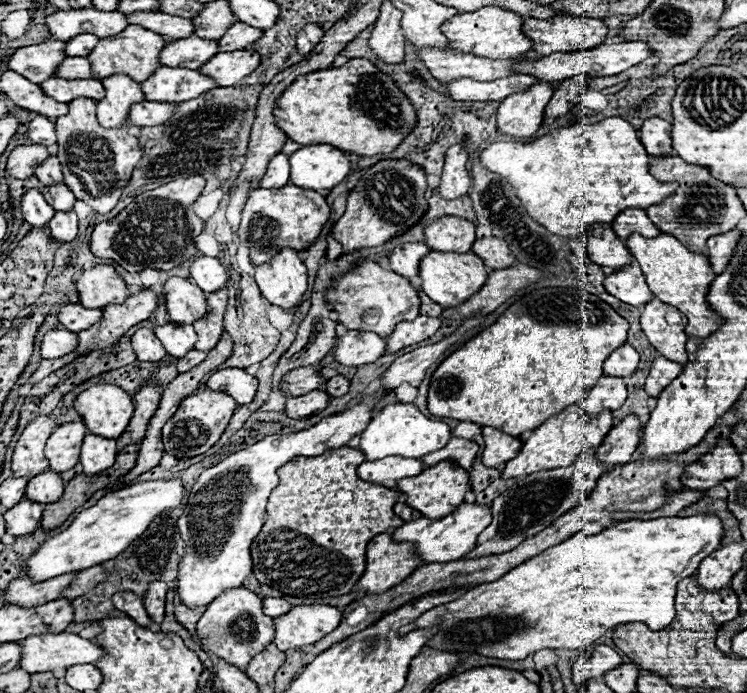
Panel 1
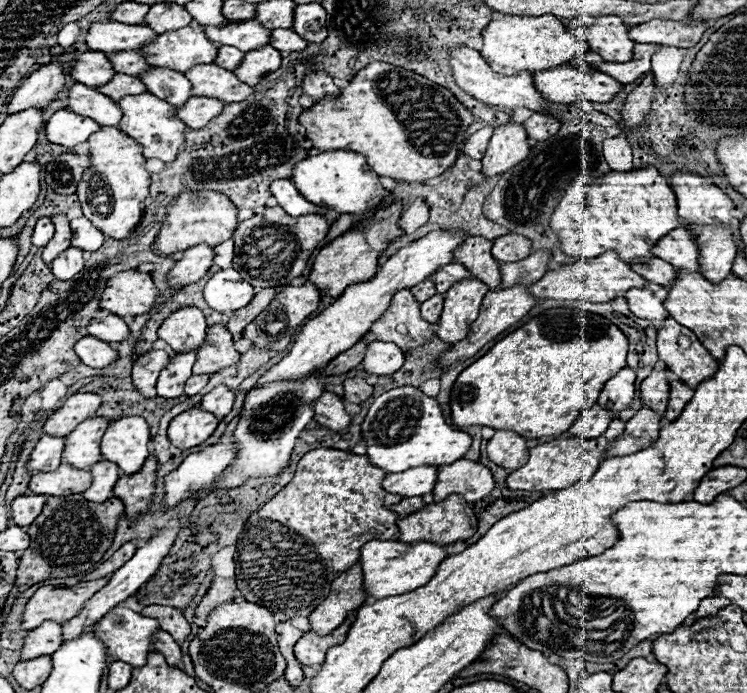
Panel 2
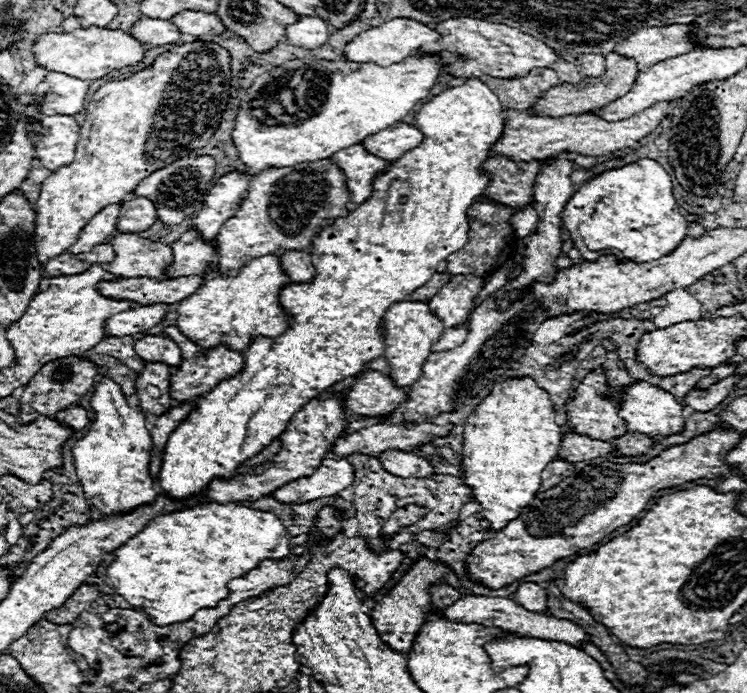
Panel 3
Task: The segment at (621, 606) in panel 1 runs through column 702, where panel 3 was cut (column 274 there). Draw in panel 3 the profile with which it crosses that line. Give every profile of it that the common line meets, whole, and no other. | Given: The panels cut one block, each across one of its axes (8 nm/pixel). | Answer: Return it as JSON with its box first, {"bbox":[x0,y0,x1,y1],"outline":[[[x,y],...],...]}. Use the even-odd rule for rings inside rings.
{"bbox":[104,502,290,626],"outline":[[[238,502],[198,504],[180,512],[164,514],[146,524],[142,532],[132,536],[124,546],[114,550],[114,560],[106,568],[104,582],[114,588],[126,602],[140,610],[156,626],[184,622],[200,608],[214,608],[228,596],[226,582],[234,576],[244,576],[266,558],[282,558],[290,554],[290,536],[282,522],[272,512],[246,508]]]}

